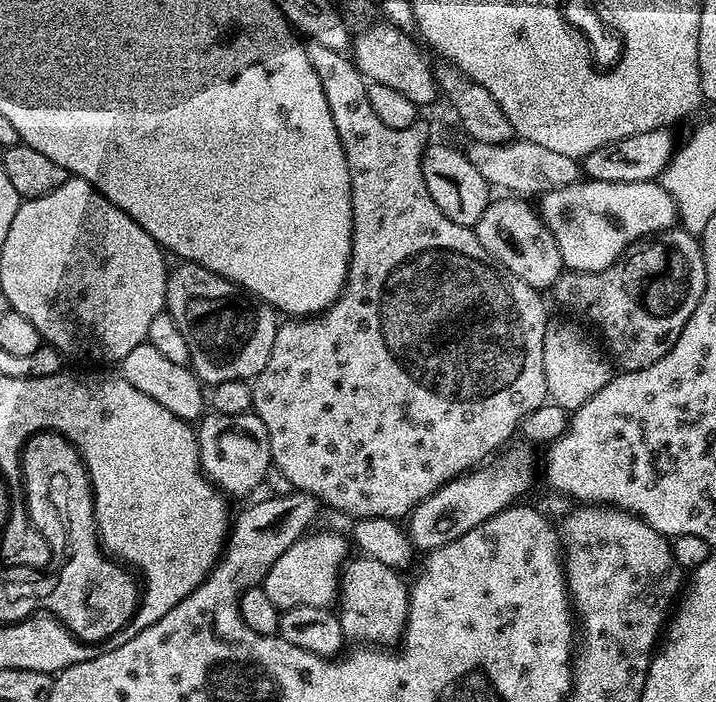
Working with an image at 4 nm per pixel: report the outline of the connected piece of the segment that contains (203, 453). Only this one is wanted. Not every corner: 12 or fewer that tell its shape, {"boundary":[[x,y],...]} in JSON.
{"boundary":[[251,410],[205,415],[200,467],[225,497],[248,496],[273,467]]}

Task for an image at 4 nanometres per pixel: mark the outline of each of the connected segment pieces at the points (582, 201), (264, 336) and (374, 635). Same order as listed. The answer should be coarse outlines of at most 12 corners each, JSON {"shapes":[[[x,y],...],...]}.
{"shapes":[[[584,178],[539,197],[573,272],[677,227],[656,180]],[[180,262],[164,303],[201,385],[255,380],[276,309]],[[357,555],[340,574],[345,637],[392,646],[408,623],[397,569]]]}

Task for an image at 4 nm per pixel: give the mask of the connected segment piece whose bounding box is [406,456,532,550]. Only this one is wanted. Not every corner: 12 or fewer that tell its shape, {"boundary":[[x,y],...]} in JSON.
{"boundary":[[532,460],[448,481],[408,513],[417,550],[440,548],[532,484]]}

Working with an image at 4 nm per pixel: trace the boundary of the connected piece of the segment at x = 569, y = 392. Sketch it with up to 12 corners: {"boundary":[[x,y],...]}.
{"boundary":[[572,324],[549,326],[551,403],[581,408],[612,380],[601,345]]}

